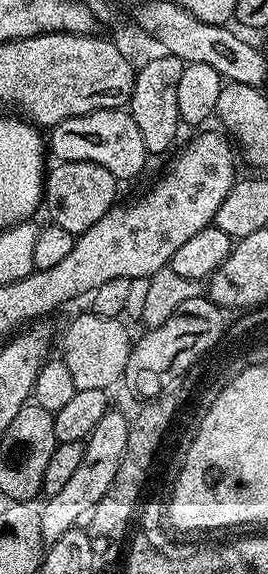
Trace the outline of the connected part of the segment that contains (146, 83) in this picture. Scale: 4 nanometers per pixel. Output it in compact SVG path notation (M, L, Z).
M165 52L158 53L157 58L152 58L144 67L136 70L136 79L134 80L134 92L130 103L130 113L134 124L138 124L138 132L142 136L142 144L146 144L149 155L164 154L172 145L175 147L176 133L182 130L182 123L178 116L178 80L182 77L182 72L186 63L178 56L167 54Z

